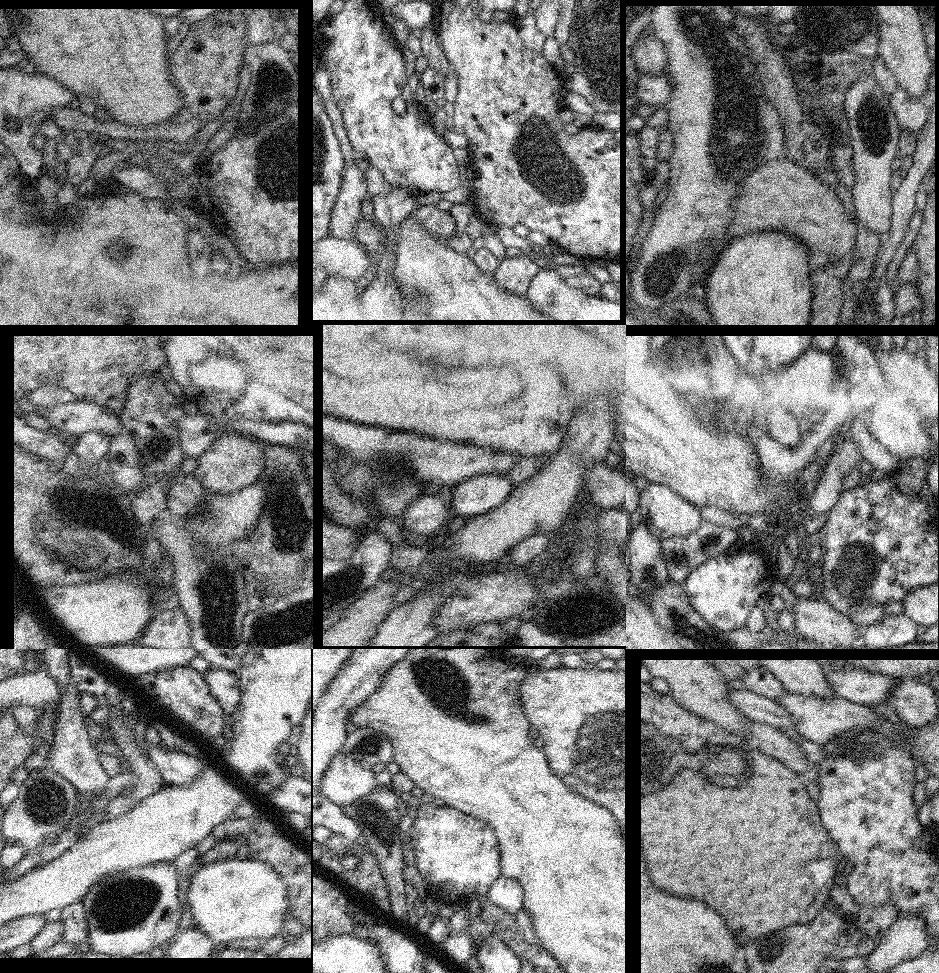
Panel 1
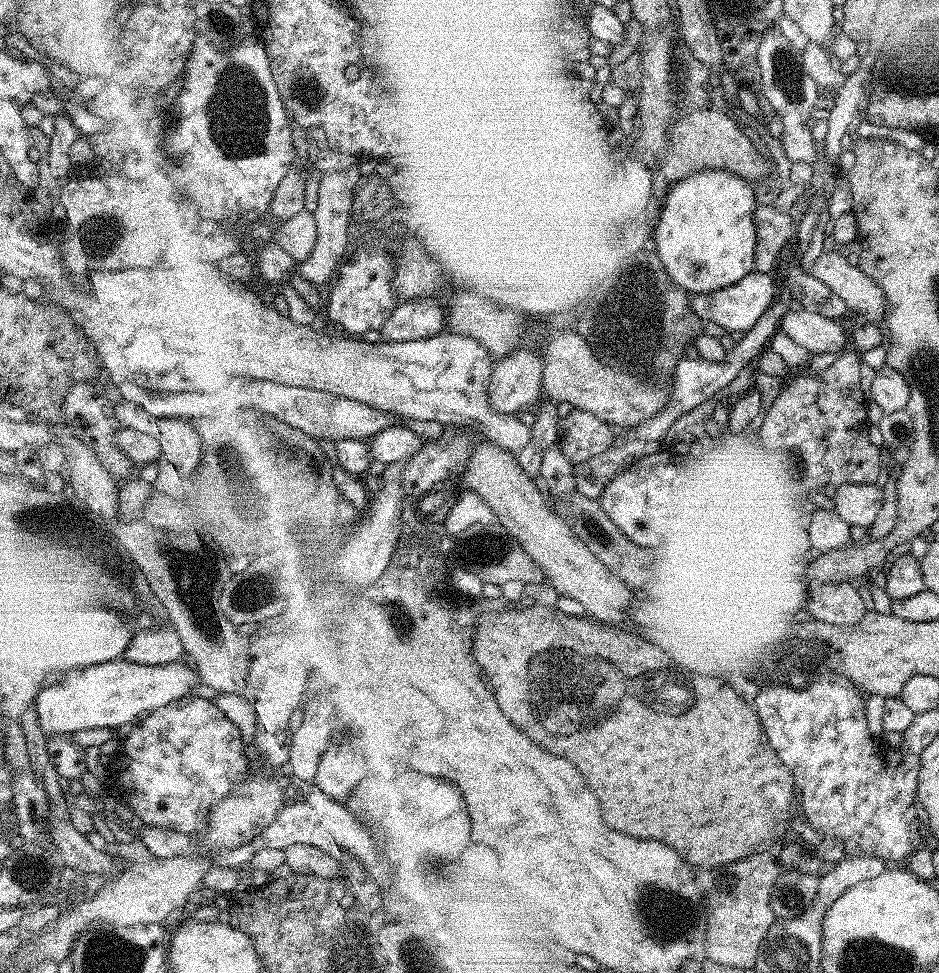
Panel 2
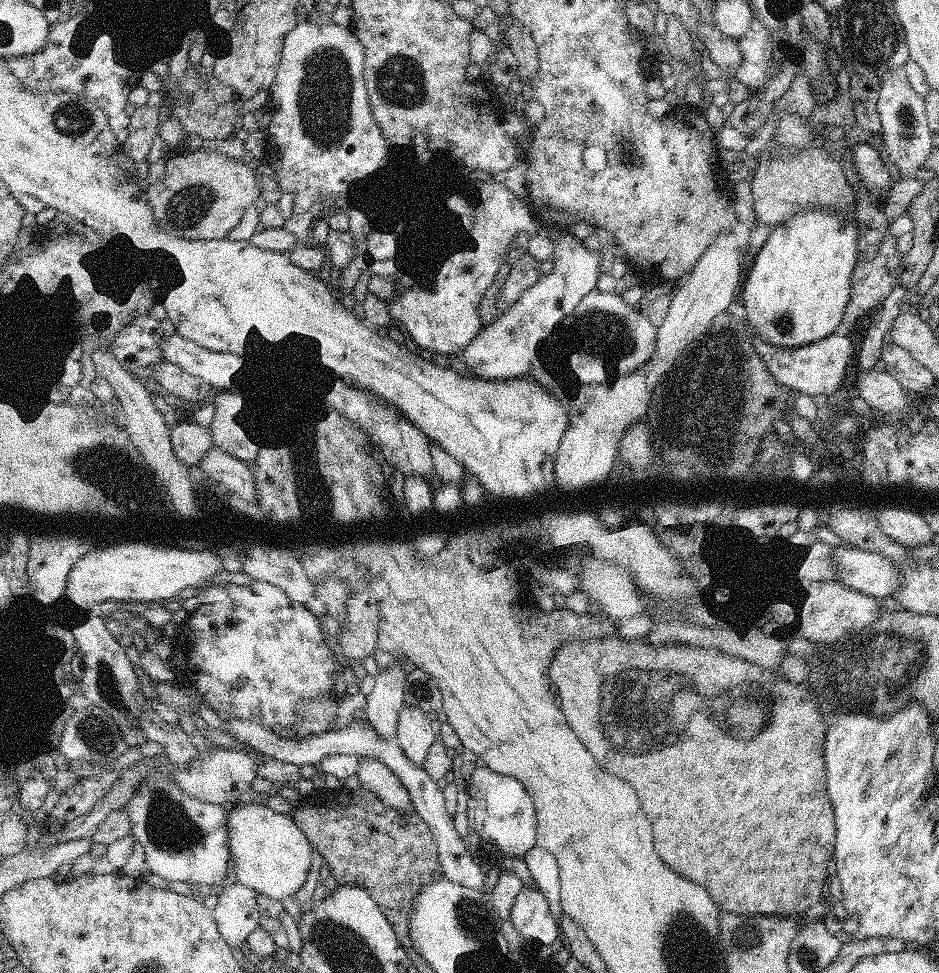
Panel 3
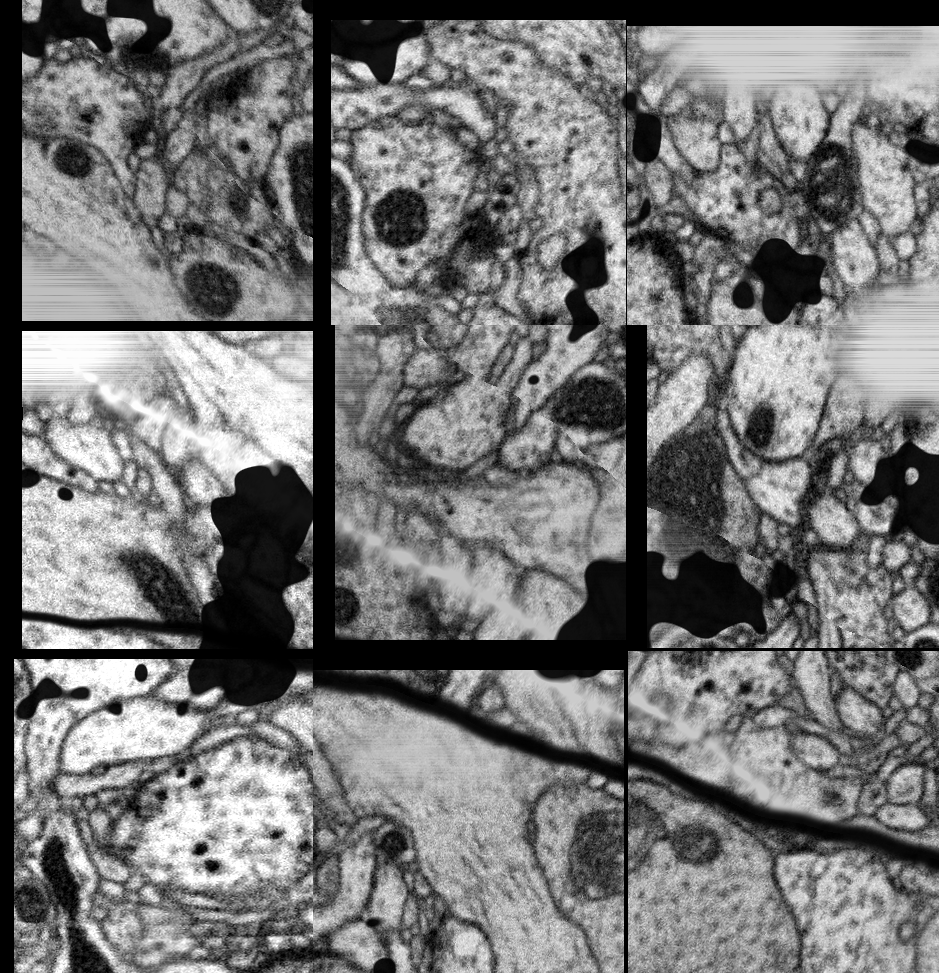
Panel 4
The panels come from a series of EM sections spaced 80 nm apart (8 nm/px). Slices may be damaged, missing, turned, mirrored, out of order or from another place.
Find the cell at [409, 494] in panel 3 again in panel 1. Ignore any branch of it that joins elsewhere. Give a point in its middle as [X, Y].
[430, 514]

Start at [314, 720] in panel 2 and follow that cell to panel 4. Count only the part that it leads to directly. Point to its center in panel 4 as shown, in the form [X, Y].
[360, 864]

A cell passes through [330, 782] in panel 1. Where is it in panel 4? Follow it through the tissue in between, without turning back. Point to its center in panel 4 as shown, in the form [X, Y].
[388, 906]

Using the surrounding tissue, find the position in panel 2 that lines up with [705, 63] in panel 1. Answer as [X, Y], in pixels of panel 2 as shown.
[651, 13]

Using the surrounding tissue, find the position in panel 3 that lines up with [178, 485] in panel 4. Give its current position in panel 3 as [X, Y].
[136, 376]

